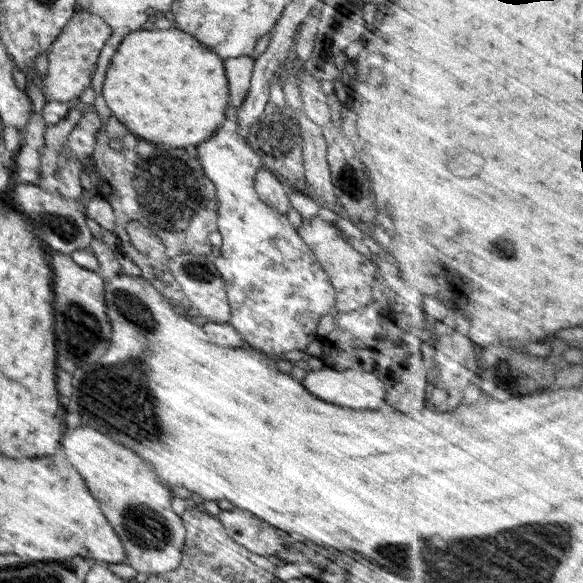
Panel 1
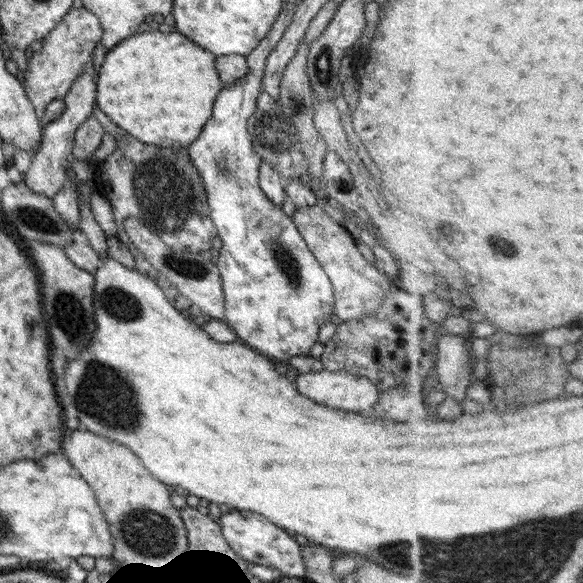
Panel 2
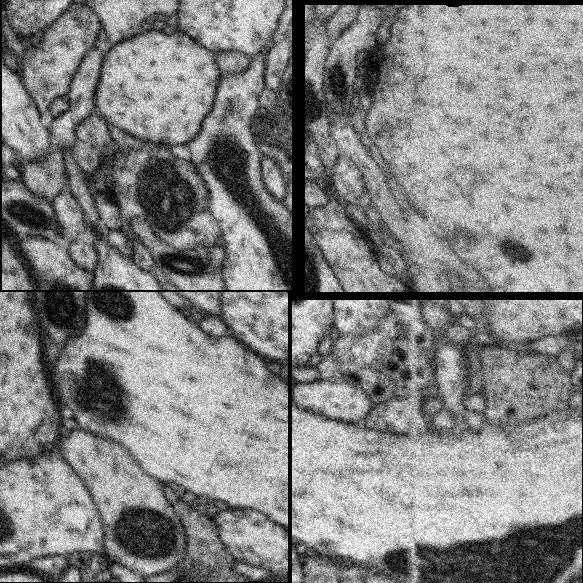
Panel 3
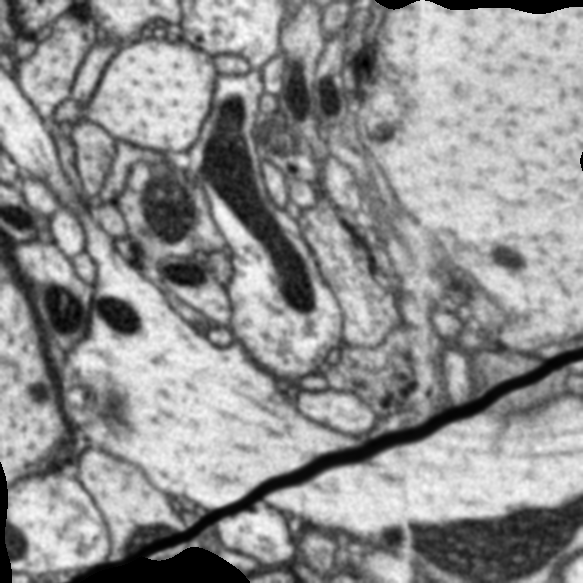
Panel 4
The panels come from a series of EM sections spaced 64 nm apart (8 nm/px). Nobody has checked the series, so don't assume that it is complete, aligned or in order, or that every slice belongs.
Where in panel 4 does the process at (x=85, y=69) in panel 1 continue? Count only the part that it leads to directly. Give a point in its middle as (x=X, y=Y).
(x=46, y=77)

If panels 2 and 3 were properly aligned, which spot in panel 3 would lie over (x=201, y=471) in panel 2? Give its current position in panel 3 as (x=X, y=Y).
(x=197, y=469)

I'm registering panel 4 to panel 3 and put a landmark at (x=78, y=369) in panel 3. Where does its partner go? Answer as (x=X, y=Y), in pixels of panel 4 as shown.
(x=89, y=385)

